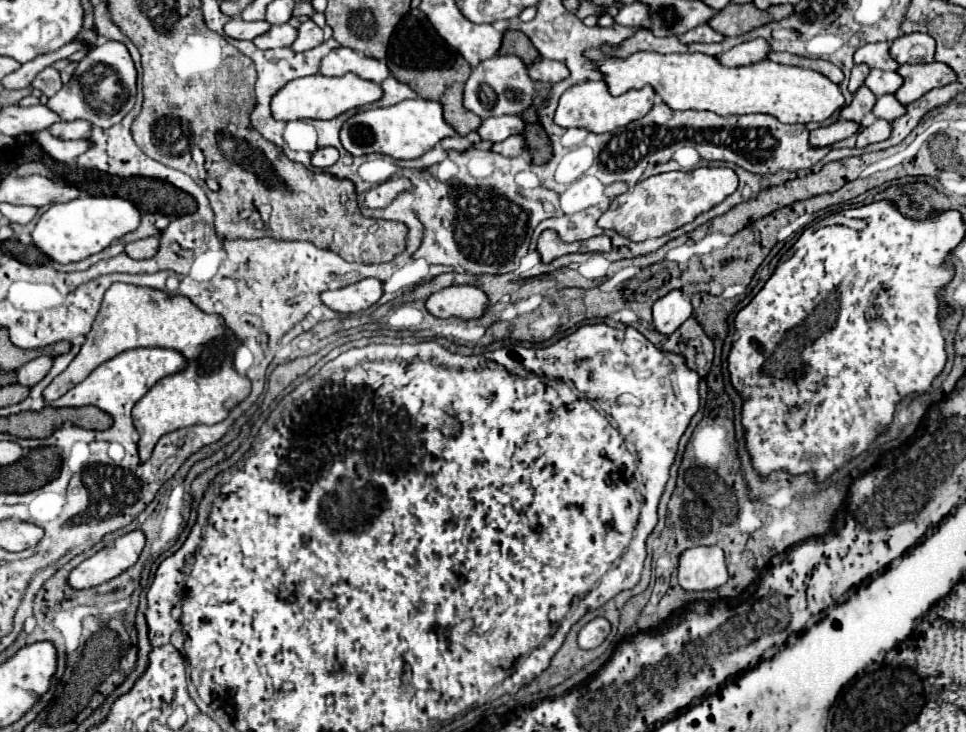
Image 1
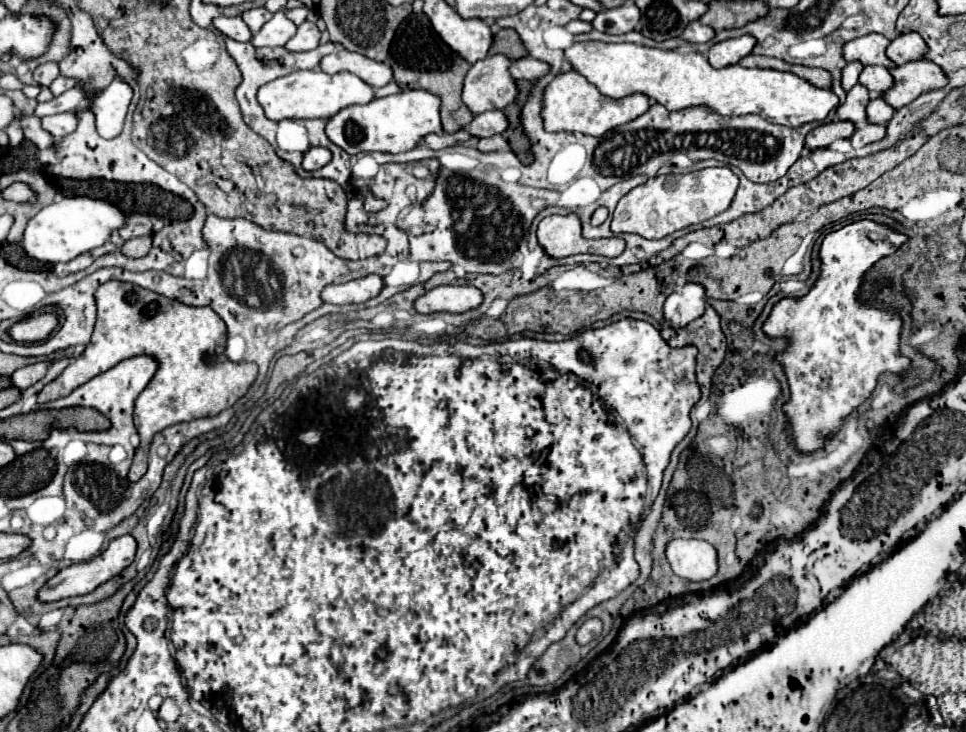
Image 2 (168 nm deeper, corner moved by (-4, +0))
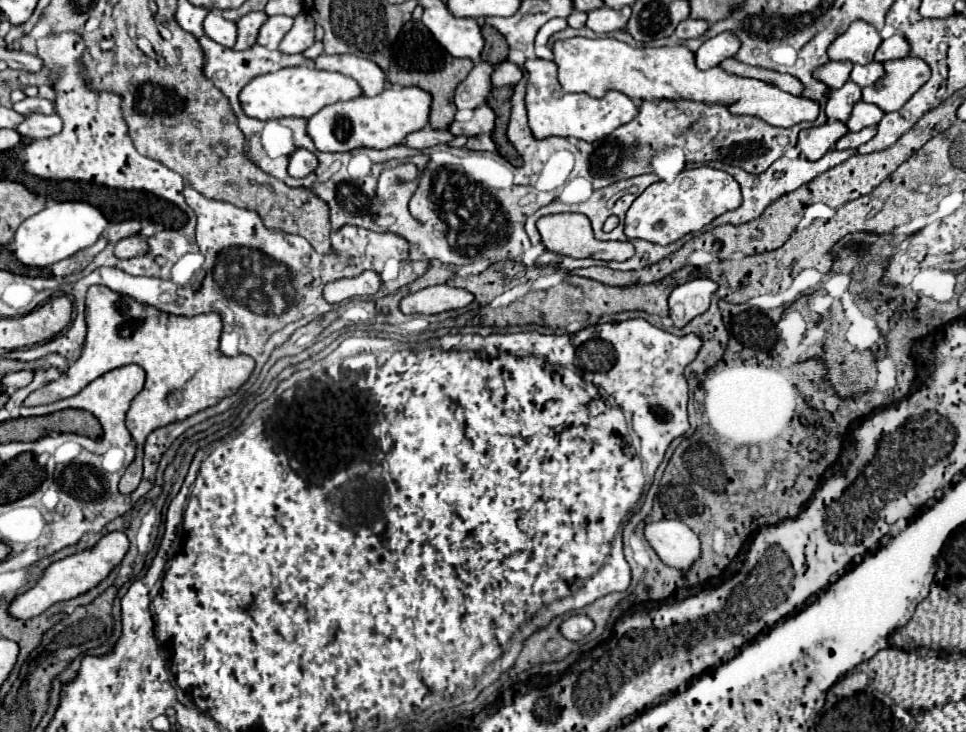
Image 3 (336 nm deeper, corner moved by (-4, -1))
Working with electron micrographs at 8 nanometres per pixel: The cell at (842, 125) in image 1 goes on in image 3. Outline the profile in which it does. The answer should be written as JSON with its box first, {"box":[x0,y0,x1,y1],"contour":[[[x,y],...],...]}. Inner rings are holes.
{"box":[797,122,847,160],"contour":[[[827,122],[817,128],[801,130],[797,146],[805,154],[805,158],[819,160],[821,156],[825,156],[825,152],[835,148],[835,142],[845,134],[847,134],[847,128],[843,122]]]}

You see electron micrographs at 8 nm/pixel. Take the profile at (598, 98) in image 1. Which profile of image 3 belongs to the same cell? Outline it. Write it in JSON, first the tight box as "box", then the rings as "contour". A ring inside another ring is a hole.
{"box":[525,60,639,142],"contour":[[[527,60],[525,70],[529,74],[525,106],[529,112],[529,128],[535,138],[573,136],[579,140],[595,142],[611,134],[615,128],[631,122],[639,114],[639,108],[633,104],[633,100],[617,90],[607,92],[603,98],[591,98],[589,94],[563,92],[557,80],[557,64],[549,60]]]}

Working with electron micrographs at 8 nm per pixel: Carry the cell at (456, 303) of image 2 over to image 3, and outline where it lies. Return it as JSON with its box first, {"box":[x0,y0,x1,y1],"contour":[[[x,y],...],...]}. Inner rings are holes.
{"box":[399,284,475,314],"contour":[[[441,284],[409,294],[400,301],[399,308],[404,314],[439,314],[463,308],[473,300],[475,296],[471,292]]]}

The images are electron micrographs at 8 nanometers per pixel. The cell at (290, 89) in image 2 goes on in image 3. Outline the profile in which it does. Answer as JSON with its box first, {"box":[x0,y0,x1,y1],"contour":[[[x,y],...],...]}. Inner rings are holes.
{"box":[239,66,363,120],"contour":[[[295,66],[295,68],[283,68],[277,72],[253,78],[241,90],[239,102],[245,110],[245,114],[251,118],[257,118],[257,120],[273,120],[273,118],[285,118],[285,116],[309,118],[329,104],[353,100],[361,94],[363,94],[361,86],[345,74],[323,72],[323,70],[307,68],[307,66]]]}

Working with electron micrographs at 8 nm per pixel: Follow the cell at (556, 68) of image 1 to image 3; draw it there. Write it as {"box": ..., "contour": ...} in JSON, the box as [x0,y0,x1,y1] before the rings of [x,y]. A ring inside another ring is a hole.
{"box":[491,60,523,86],"contour":[[[505,60],[505,62],[501,62],[501,64],[495,66],[491,82],[493,82],[493,86],[513,86],[521,78],[523,78],[523,70],[517,64]]]}

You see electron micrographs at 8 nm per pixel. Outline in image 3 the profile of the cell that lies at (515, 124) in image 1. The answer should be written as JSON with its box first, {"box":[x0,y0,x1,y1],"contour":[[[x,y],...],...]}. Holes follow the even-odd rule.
{"box":[449,104,495,136],"contour":[[[487,104],[479,106],[475,110],[475,116],[469,122],[453,122],[449,126],[449,132],[455,136],[479,136],[479,134],[491,134],[495,128],[495,112]]]}

